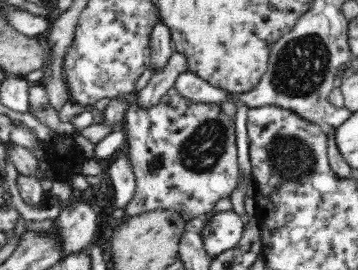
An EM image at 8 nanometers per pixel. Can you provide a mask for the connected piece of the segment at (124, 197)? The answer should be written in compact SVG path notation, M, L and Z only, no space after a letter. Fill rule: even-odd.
M125 147L119 151L119 157L115 159L105 174L112 180L116 207L125 209L131 203L136 192L134 168L131 156Z

